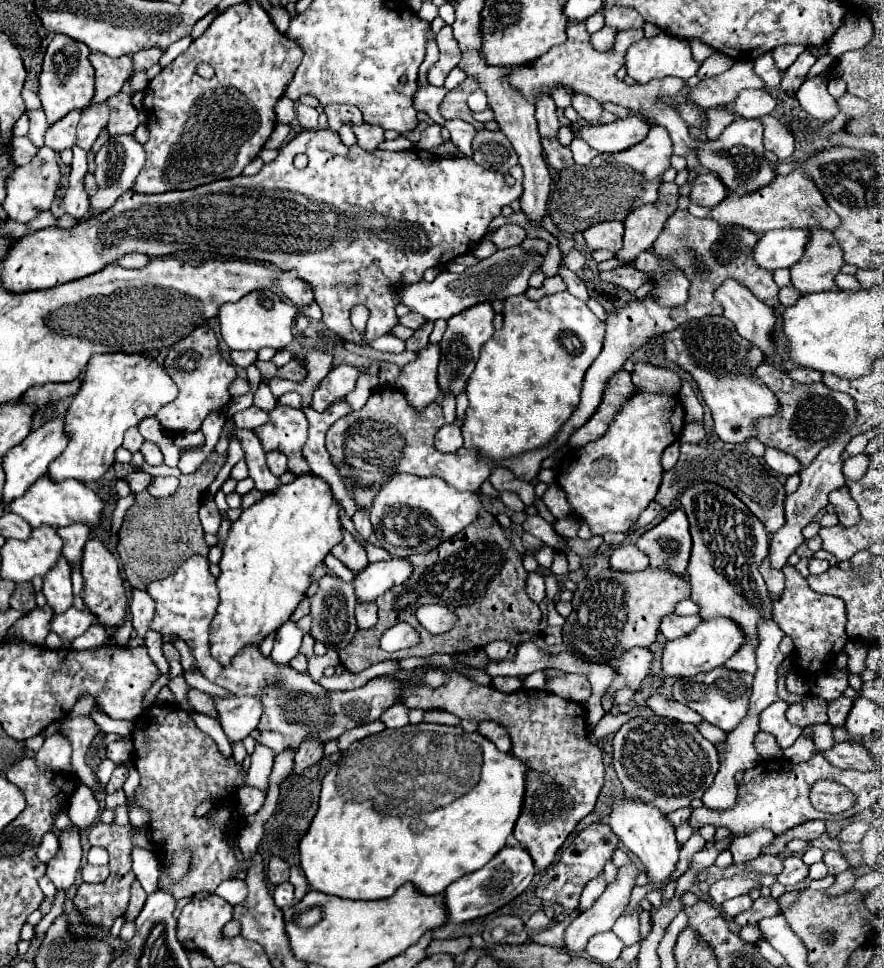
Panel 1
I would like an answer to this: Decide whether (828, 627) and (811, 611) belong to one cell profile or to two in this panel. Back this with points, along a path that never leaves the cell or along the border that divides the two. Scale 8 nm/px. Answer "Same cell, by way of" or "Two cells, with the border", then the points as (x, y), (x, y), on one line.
Same cell, by way of (818, 620)

